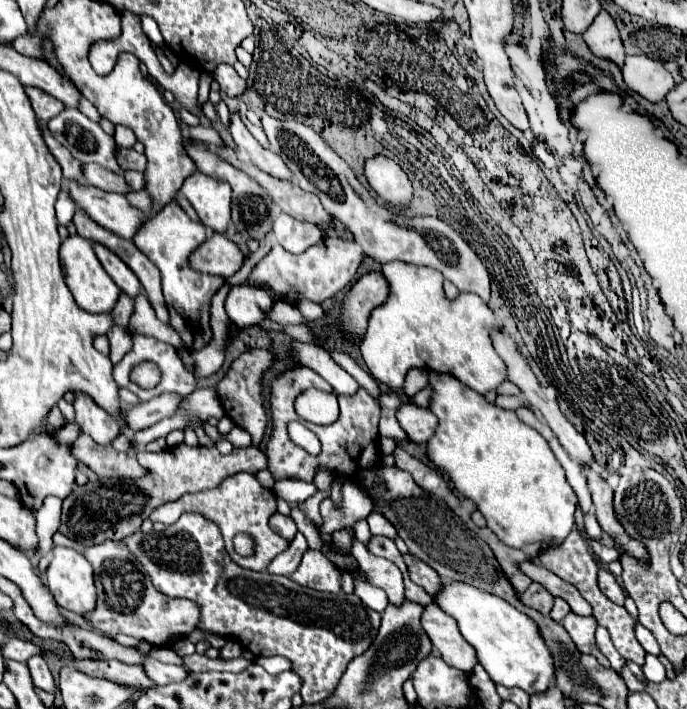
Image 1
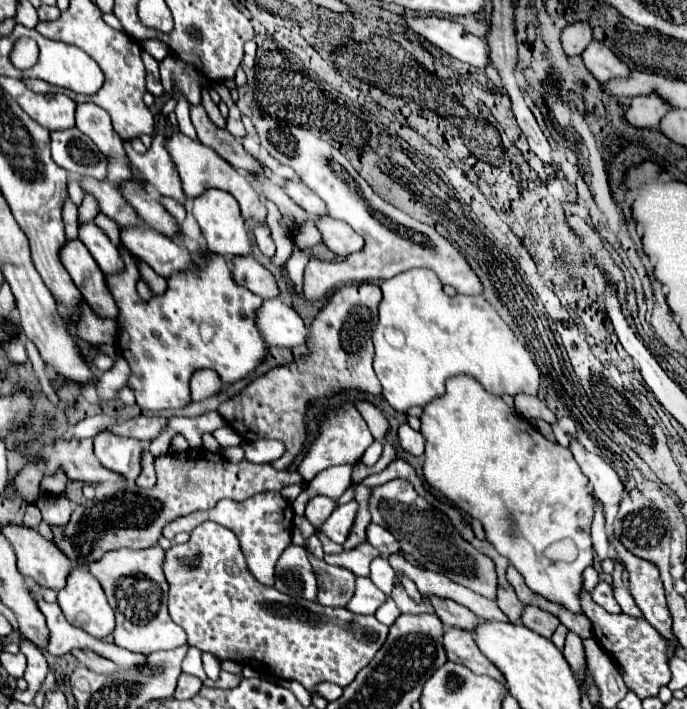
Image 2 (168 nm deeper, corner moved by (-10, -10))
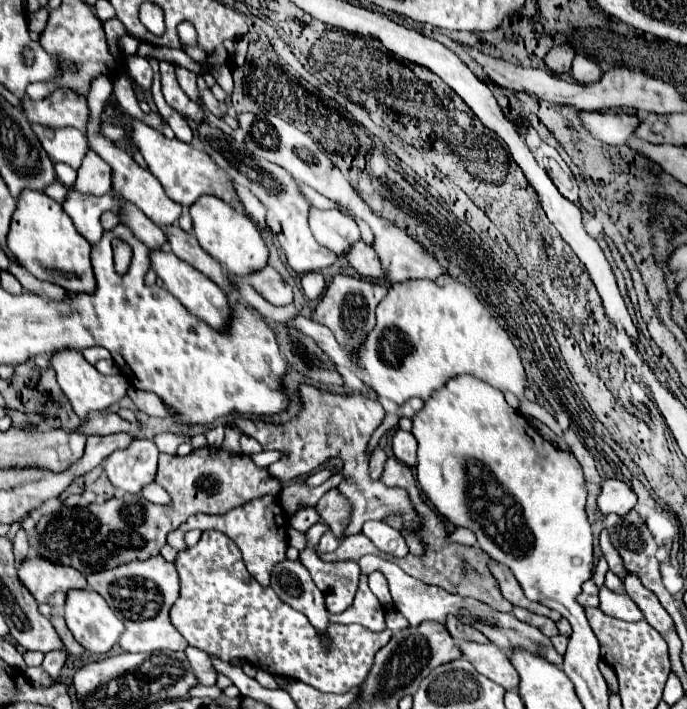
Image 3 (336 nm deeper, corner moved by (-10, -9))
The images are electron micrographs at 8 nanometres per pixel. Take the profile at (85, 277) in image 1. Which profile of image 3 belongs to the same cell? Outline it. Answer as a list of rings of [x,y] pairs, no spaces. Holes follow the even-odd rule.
[[[24,189],[18,195],[8,231],[8,249],[14,253],[16,261],[40,281],[48,281],[70,293],[92,293],[96,287],[90,265],[90,243],[80,237],[62,207],[42,191]]]

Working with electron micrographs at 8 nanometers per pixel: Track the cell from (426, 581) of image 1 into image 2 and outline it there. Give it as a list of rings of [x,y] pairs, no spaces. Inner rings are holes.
[[[430,598],[430,604],[434,606],[434,612],[444,622],[444,626],[474,630],[474,626],[478,624],[478,618],[470,610],[454,604],[454,600],[450,598]]]

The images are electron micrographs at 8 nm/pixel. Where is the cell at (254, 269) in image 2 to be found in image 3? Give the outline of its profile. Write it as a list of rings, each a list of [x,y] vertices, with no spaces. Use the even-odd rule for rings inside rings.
[[[270,265],[264,267],[262,271],[252,273],[250,283],[272,305],[290,305],[292,299],[294,299],[292,297],[292,287]]]

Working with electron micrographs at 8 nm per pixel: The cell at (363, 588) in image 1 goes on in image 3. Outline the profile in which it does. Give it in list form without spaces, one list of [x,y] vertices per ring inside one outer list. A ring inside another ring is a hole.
[[[386,609],[386,627],[390,631],[400,631],[404,627],[408,627],[410,623],[396,611],[396,609]]]

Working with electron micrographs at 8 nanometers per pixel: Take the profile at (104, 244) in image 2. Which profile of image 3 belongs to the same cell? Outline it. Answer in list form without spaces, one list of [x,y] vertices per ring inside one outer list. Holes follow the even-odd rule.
[[[68,189],[66,199],[62,203],[62,209],[74,221],[78,233],[82,237],[86,237],[88,243],[95,245],[100,241],[104,232],[100,216],[104,211],[111,209],[118,211],[121,205],[122,201],[114,191],[110,191],[102,197],[94,197],[94,195],[78,193],[76,189]]]

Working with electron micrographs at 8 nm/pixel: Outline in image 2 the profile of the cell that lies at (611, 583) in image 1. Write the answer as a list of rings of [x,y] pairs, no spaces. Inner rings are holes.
[[[600,582],[592,590],[592,598],[594,598],[596,604],[600,604],[608,612],[622,612],[622,608],[618,606],[618,602],[614,602],[614,592],[610,590],[610,584],[606,584],[606,582]]]

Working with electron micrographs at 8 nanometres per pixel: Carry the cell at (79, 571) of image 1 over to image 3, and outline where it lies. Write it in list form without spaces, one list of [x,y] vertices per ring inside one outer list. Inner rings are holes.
[[[76,589],[70,591],[68,599],[66,599],[66,607],[64,607],[64,619],[66,619],[66,625],[72,631],[74,639],[86,651],[90,651],[94,655],[108,653],[118,643],[120,635],[124,633],[122,621],[110,611],[106,601],[96,591],[76,591]]]

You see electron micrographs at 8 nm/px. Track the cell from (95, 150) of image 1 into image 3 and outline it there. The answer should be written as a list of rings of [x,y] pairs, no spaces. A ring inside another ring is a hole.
[[[32,123],[32,129],[52,161],[66,163],[72,169],[80,167],[88,149],[88,141],[78,129],[72,129],[72,127],[50,129],[38,123]]]

